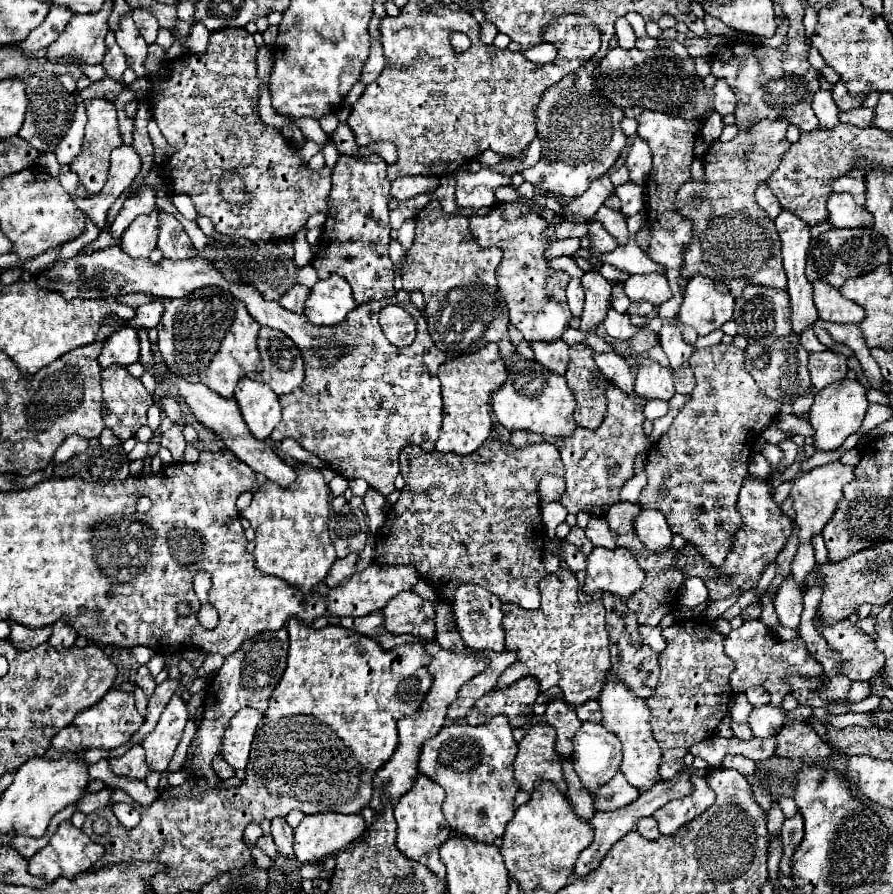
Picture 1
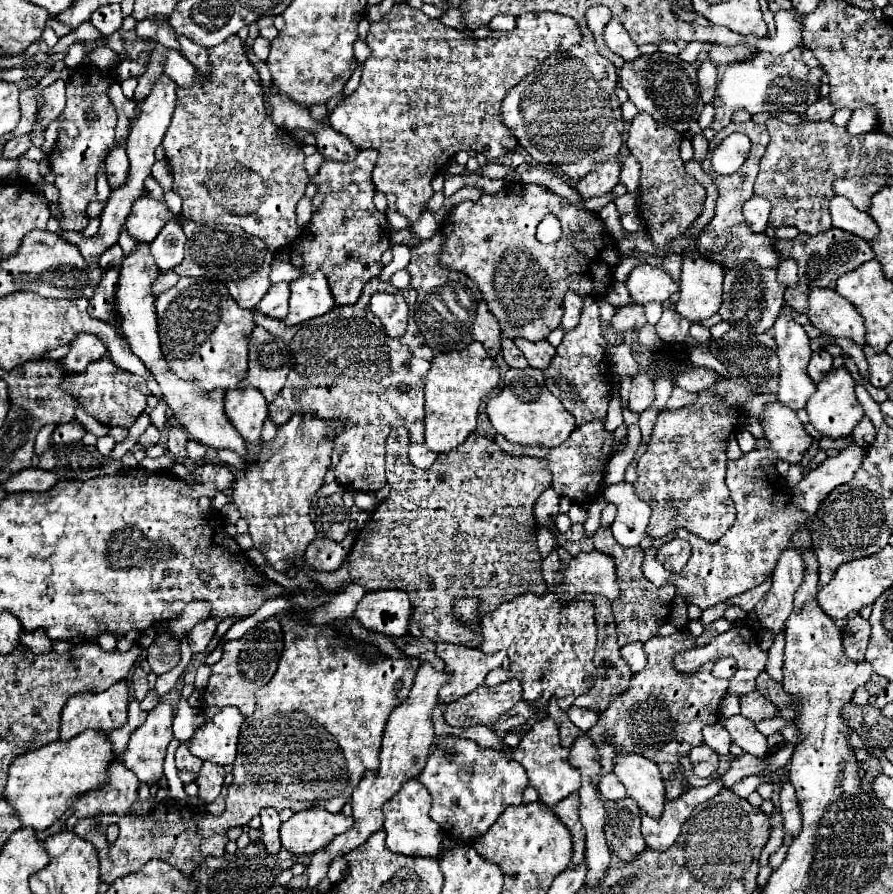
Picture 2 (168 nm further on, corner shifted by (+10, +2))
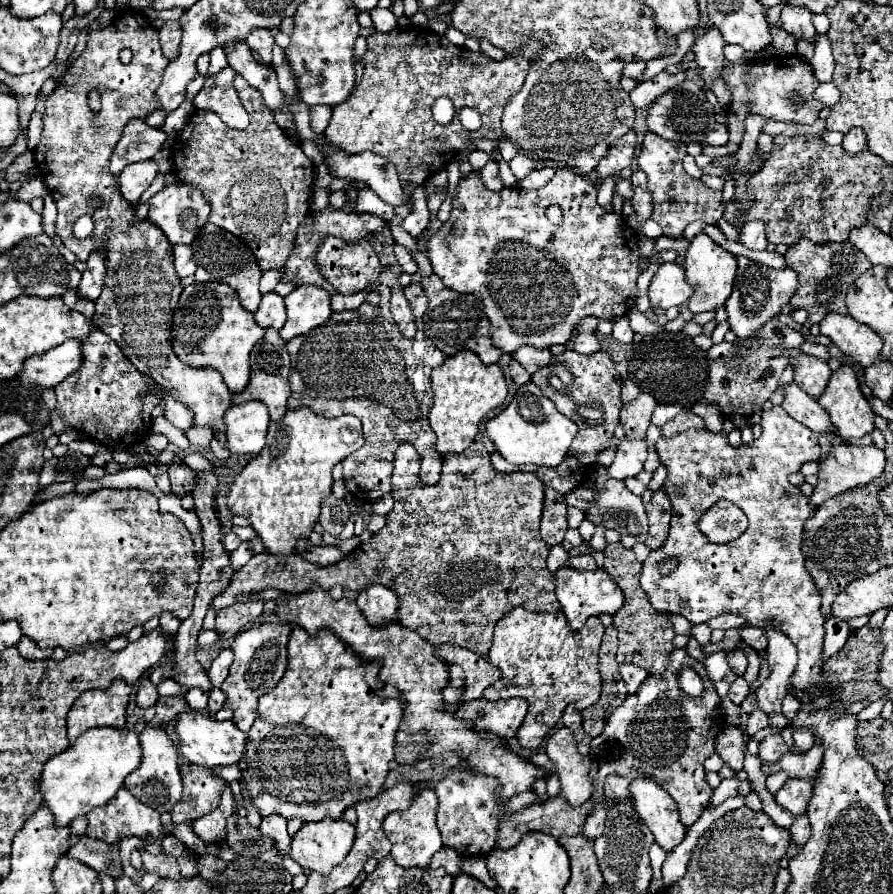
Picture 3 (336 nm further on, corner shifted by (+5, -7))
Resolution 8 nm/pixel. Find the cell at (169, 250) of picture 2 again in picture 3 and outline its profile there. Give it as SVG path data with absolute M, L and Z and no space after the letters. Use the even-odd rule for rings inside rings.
M175 246L173 248L175 254L175 270L181 278L185 276L193 276L195 274L195 262L193 262L193 252L191 246Z

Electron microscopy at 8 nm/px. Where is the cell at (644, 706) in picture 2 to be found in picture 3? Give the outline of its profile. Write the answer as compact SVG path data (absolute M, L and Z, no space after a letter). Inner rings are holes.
M675 650L671 654L671 664L665 676L649 676L635 696L627 696L625 702L615 708L603 734L591 740L589 758L593 762L591 776L595 780L593 800L596 803L595 812L591 812L587 824L583 826L583 836L589 842L603 834L608 807L601 798L603 780L609 774L633 776L633 770L639 770L641 774L637 776L653 778L671 794L679 806L683 824L691 826L701 816L713 796L711 786L705 782L703 760L715 752L715 738L723 724L719 702L721 698L707 678L705 666L693 660L685 650ZM681 668L693 668L701 676L705 688L699 698L691 698L689 694L679 692L677 674Z

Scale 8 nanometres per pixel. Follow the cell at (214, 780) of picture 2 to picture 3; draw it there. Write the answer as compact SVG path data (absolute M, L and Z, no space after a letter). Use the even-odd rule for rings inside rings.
M227 792L227 796L223 796L219 808L215 808L215 812L209 812L209 816L201 816L193 824L193 830L203 842L221 844L227 838L225 822L231 814L233 814L233 800L231 800L231 792Z

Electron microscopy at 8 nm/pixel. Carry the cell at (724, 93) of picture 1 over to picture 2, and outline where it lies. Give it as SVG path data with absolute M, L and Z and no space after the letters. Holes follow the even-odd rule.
M708 59L698 69L698 85L704 103L712 103L716 95L716 65Z

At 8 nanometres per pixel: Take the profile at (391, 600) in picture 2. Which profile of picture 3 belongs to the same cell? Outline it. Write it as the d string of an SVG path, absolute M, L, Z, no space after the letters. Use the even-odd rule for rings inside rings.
M371 584L357 594L357 606L371 624L395 620L397 604L395 592L391 592L391 588L383 588L381 584Z

